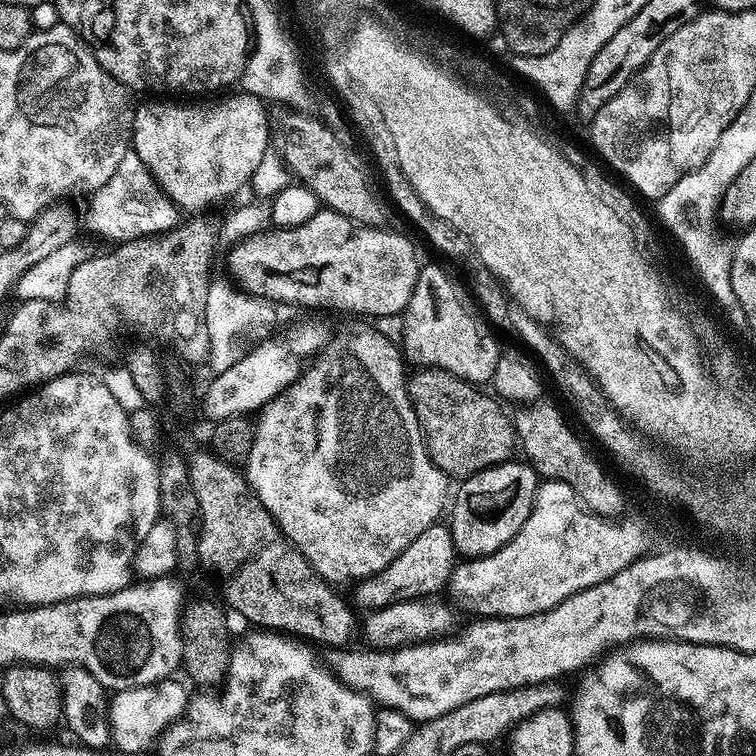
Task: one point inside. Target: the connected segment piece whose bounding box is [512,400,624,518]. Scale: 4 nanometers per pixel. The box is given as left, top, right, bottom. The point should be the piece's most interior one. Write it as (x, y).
(551, 447)

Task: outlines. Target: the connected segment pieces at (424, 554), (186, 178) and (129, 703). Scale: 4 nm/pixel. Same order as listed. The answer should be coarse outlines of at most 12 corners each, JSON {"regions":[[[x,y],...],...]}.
{"regions":[[[437,522],[377,576],[355,585],[357,609],[444,592],[458,553]],[[248,92],[142,105],[130,144],[188,214],[269,151]],[[176,678],[107,701],[112,744],[144,752],[183,716]]]}

